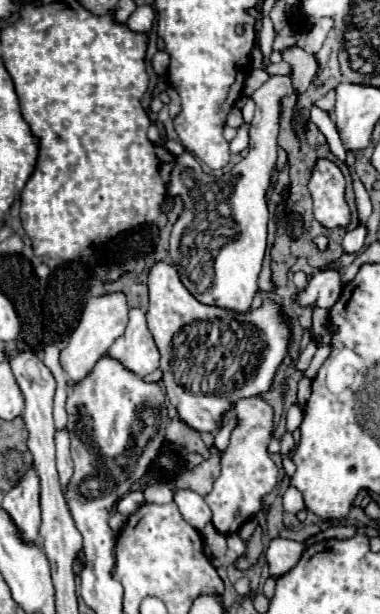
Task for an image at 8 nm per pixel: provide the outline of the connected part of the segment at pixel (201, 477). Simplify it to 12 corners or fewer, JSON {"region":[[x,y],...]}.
{"region":[[210,446],[206,462],[176,478],[180,490],[206,496],[220,474],[222,452]]}

